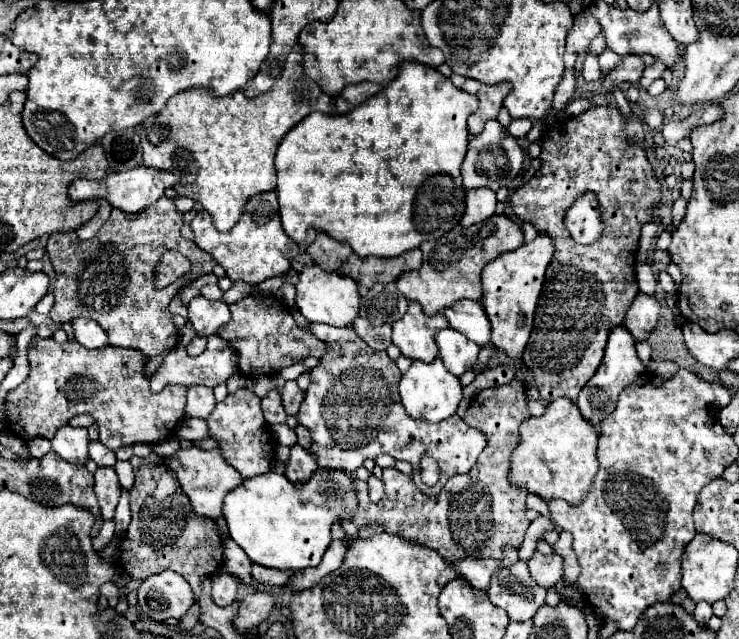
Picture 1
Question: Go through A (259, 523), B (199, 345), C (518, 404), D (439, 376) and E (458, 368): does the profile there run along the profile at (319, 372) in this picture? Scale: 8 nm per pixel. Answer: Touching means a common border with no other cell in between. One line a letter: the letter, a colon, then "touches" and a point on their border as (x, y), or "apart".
A: touches (337, 468)
B: apart
C: touches (455, 474)
D: touches (411, 415)
E: apart

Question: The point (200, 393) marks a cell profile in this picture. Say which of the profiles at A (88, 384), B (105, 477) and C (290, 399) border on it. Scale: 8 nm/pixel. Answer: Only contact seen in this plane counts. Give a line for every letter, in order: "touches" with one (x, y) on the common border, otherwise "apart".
A: touches (185, 401)
B: apart
C: apart

